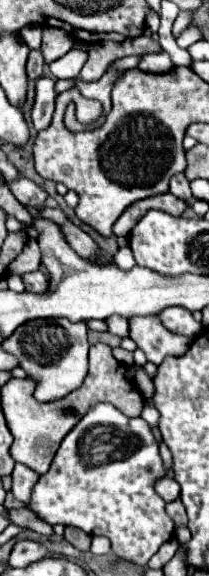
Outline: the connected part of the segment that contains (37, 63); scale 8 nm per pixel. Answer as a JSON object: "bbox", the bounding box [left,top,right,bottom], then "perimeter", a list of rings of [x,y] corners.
{"bbox":[27,51,43,79],"perimeter":[[[31,51],[29,59],[27,59],[27,77],[29,79],[39,79],[41,71],[43,71],[43,57],[41,51]]]}

